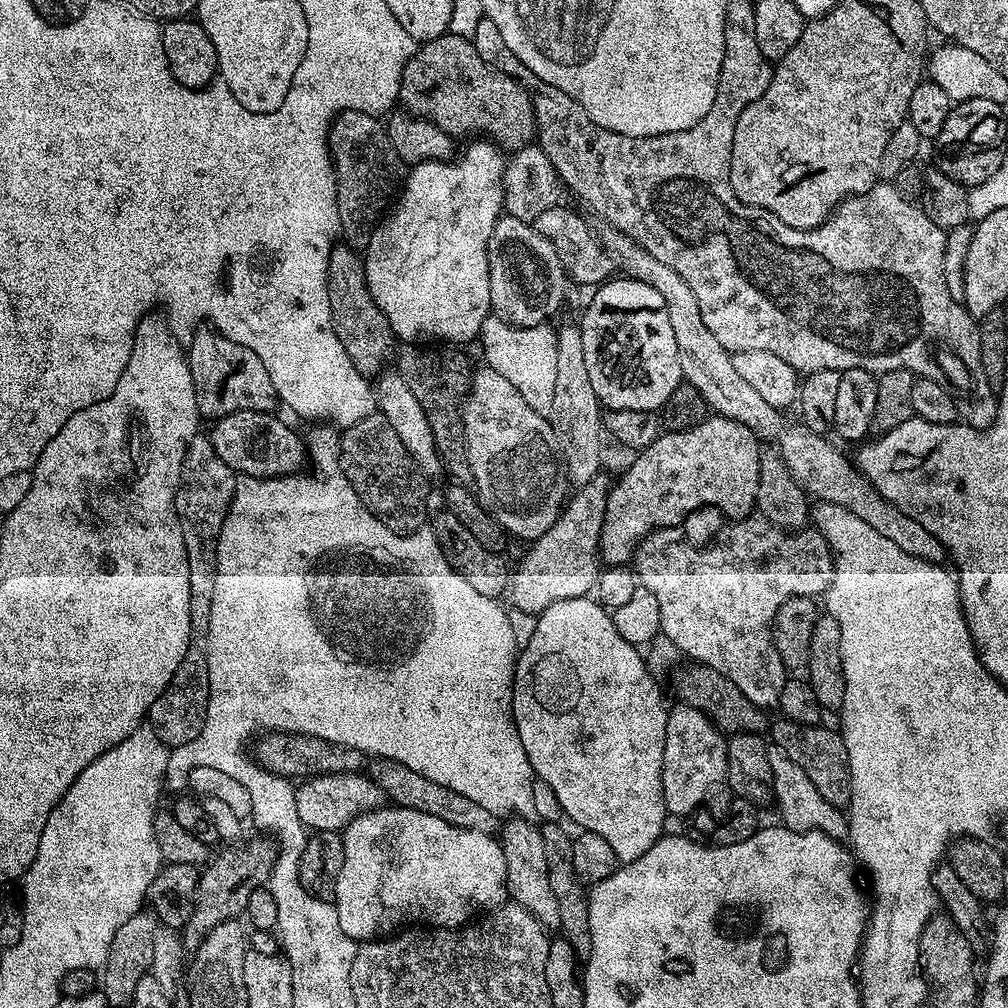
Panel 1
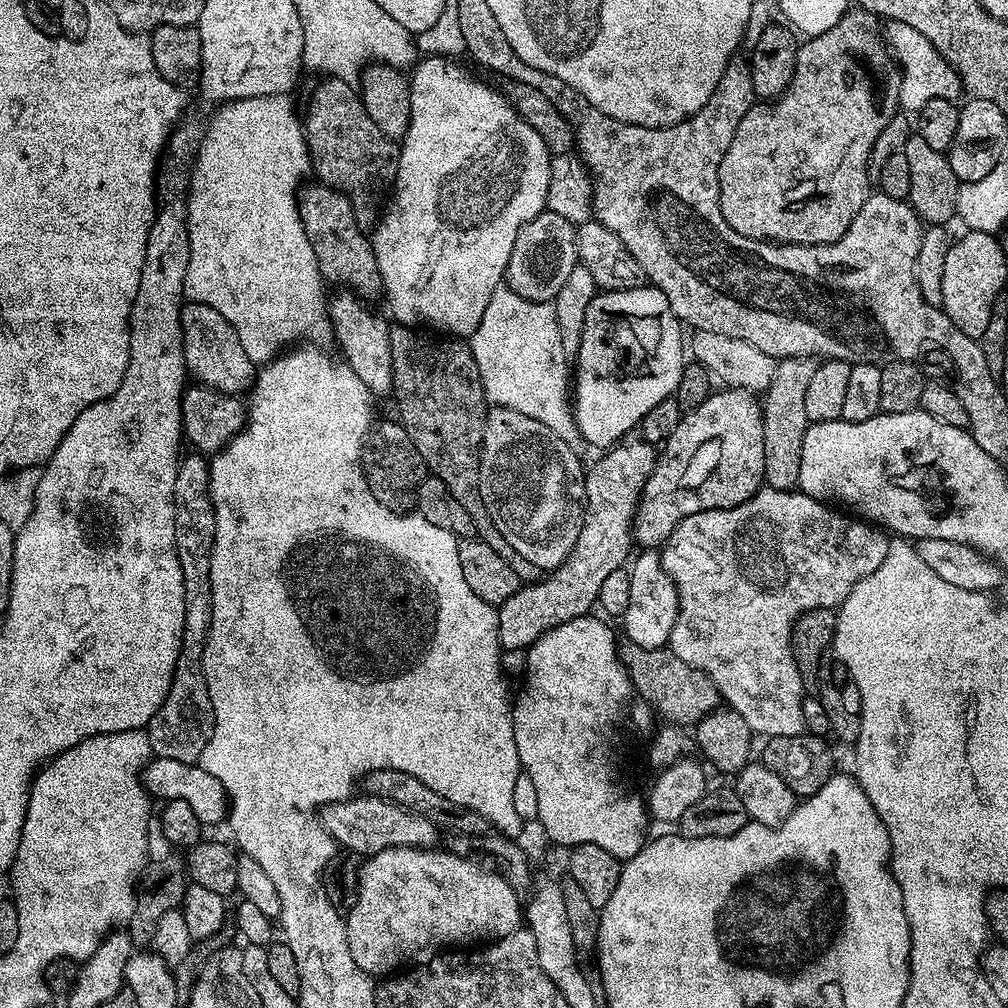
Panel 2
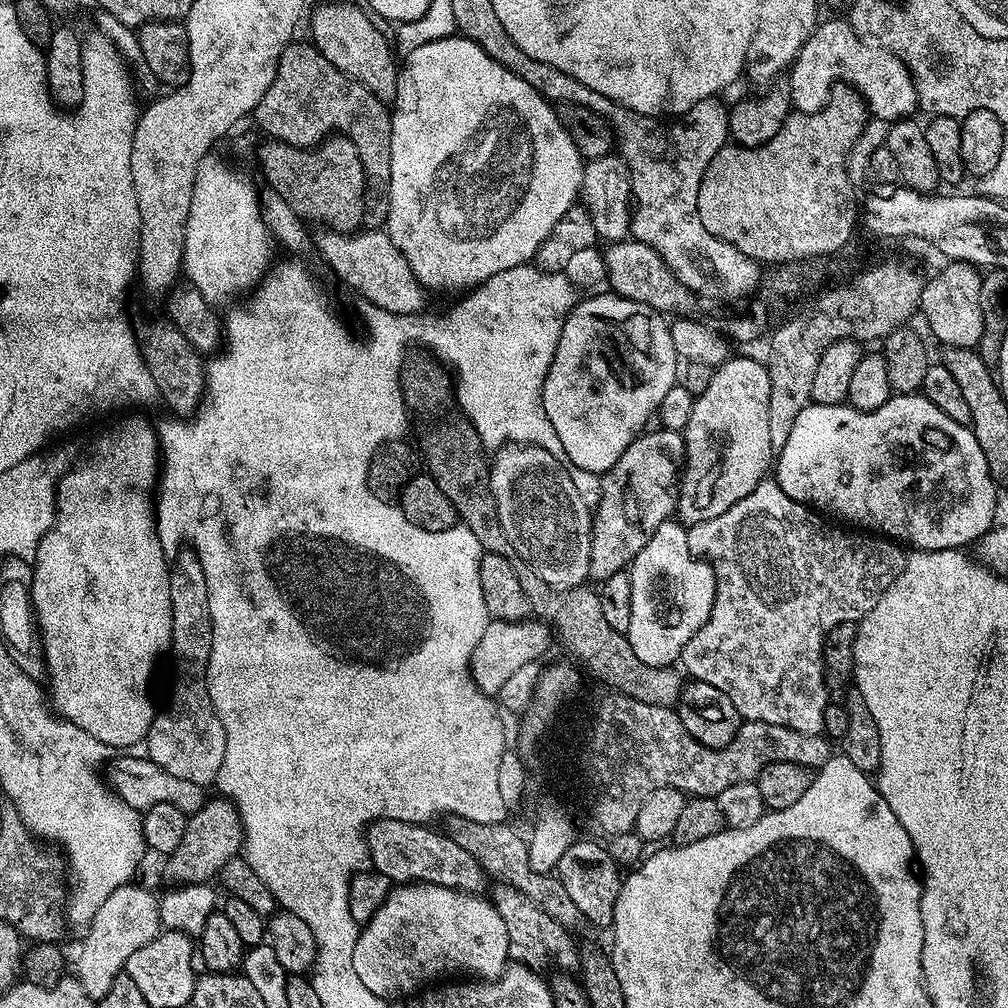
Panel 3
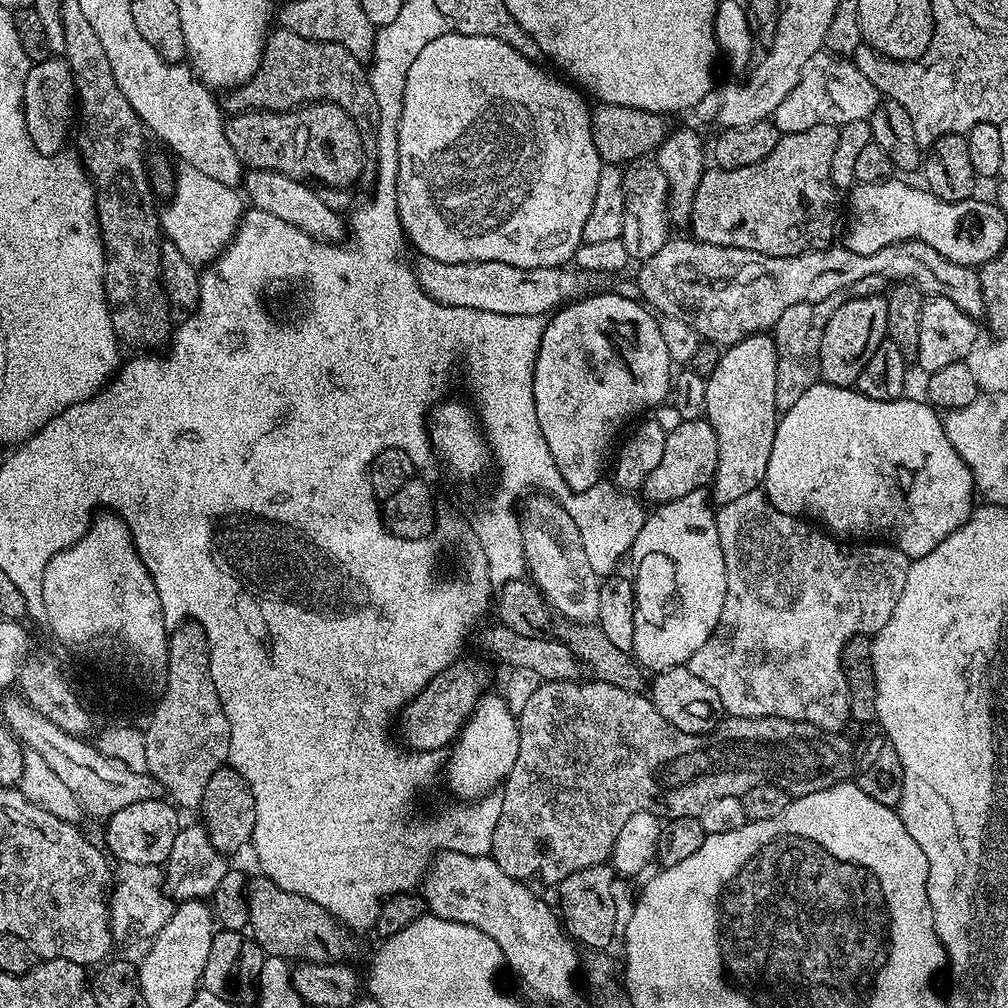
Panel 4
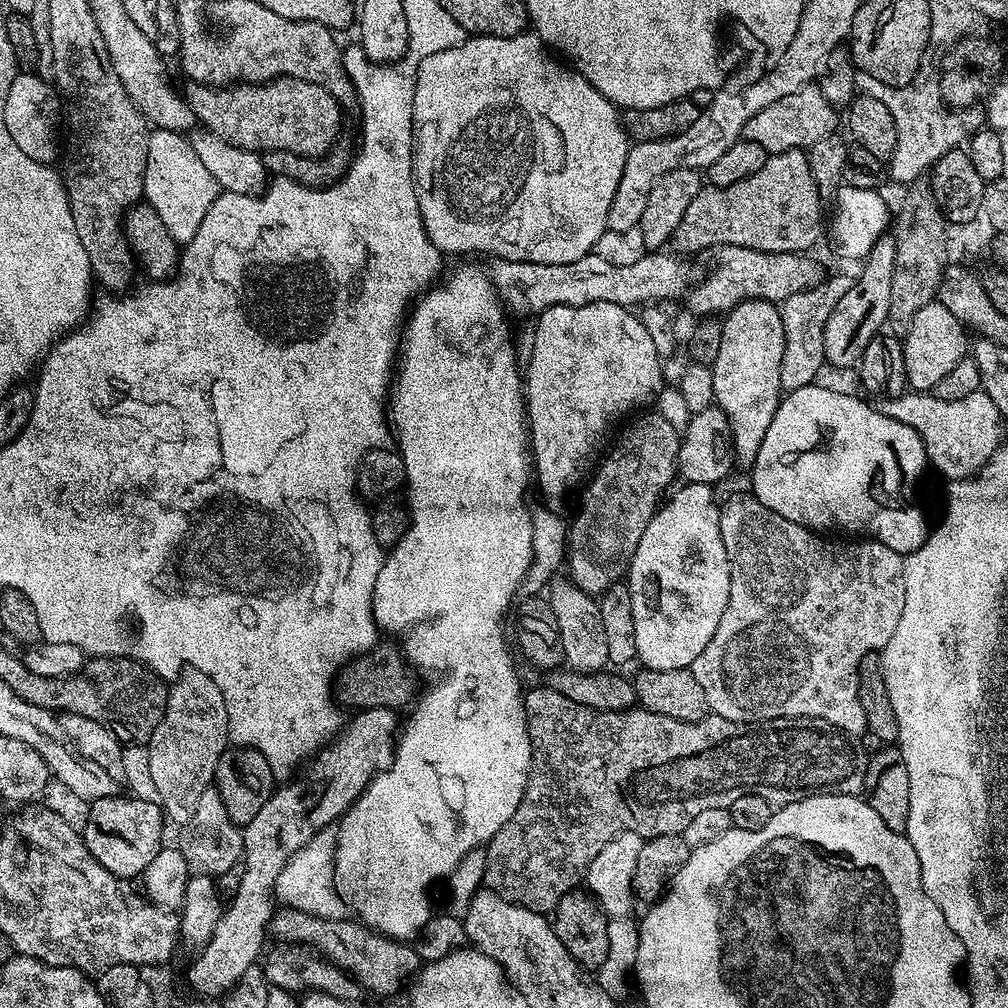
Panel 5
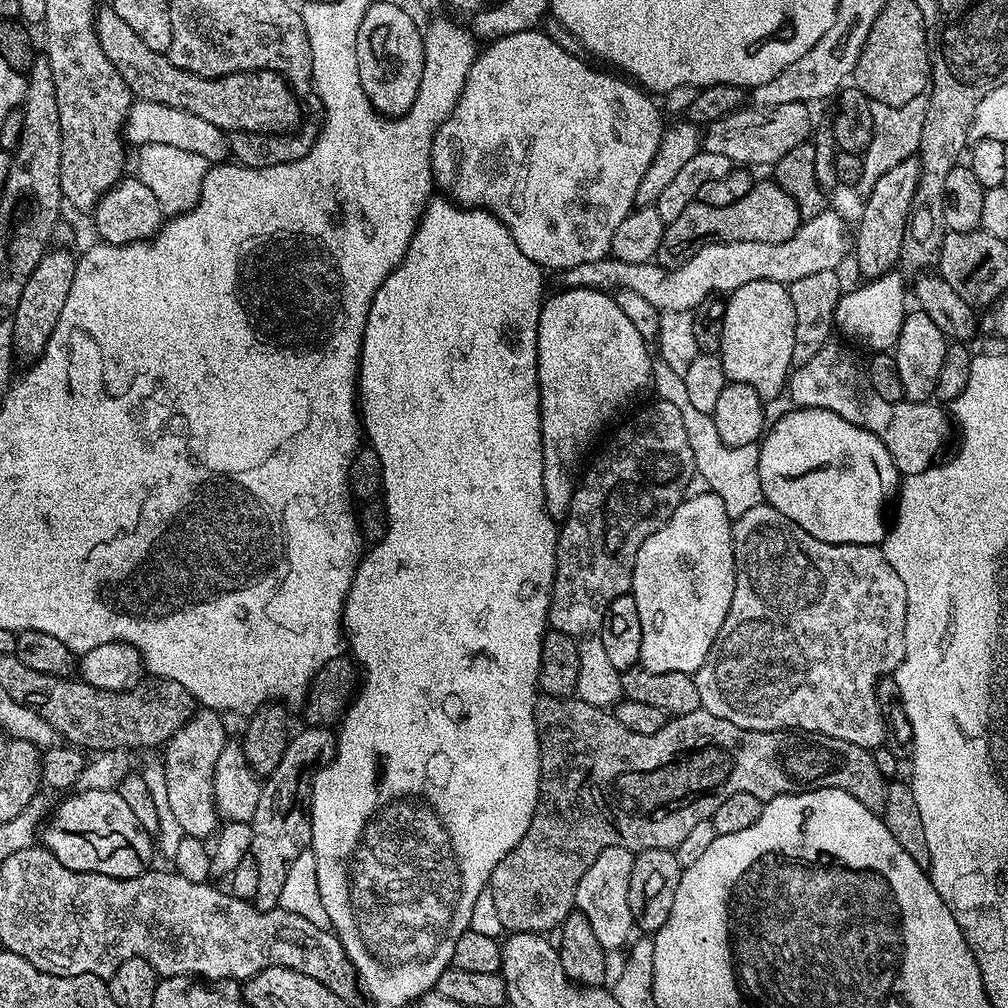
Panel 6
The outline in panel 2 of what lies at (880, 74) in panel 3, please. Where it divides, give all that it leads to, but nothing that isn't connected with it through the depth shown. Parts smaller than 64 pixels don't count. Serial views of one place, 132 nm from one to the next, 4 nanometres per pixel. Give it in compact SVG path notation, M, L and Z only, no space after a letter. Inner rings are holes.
M888 20L883 25L882 36L900 70L900 108L905 113L915 114L920 111L930 98L946 98L959 101L962 96L960 76L945 56L926 38L926 34L918 34L906 22Z

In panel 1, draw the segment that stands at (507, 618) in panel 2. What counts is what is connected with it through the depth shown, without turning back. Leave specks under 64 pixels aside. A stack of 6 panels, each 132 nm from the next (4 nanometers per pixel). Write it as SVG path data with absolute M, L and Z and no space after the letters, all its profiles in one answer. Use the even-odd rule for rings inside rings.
M604 474L579 485L567 499L554 526L527 545L528 553L510 576L513 609L539 614L546 610L546 606L554 606L554 602L588 596L595 589L602 571L600 535L609 487L610 480Z

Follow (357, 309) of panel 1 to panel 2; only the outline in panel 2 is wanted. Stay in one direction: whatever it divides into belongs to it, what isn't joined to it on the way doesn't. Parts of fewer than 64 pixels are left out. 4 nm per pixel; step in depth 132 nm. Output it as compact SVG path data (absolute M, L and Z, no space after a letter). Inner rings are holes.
M310 184L299 193L298 203L302 226L306 230L306 238L310 238L310 246L314 246L321 276L329 285L340 284L336 286L351 290L361 298L379 297L384 291L384 283L374 258L374 246L369 233L358 226L350 198L326 184Z

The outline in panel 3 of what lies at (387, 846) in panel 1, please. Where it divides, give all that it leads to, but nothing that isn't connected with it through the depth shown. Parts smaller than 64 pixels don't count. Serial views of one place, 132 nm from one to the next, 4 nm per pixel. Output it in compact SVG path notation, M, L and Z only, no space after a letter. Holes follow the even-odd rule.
M409 882L393 887L370 922L361 927L360 937L354 946L354 974L358 974L362 986L385 1002L395 1002L413 995L429 982L439 981L444 978L439 976L447 972L465 972L468 978L499 976L510 960L506 922L502 922L502 914L498 914L491 899L484 897L483 900L482 897L437 884Z

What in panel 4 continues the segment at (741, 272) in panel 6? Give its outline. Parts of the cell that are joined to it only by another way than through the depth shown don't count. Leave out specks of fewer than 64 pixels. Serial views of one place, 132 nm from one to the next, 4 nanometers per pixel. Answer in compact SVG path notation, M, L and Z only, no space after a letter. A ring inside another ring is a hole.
M420 256L414 264L418 286L442 306L466 306L490 310L496 314L534 314L547 317L565 302L571 302L585 291L589 277L579 270L558 268L523 268L506 262L438 262Z

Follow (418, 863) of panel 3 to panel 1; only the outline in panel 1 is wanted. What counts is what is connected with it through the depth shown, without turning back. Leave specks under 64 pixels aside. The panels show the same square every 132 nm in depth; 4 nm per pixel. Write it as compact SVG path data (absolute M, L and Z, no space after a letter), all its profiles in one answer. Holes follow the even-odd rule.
M335 772L325 776L314 776L305 779L301 784L304 785L296 788L298 818L304 823L305 829L313 833L339 833L348 827L350 821L364 812L381 807L386 800L384 791L373 782L371 775L359 772Z

